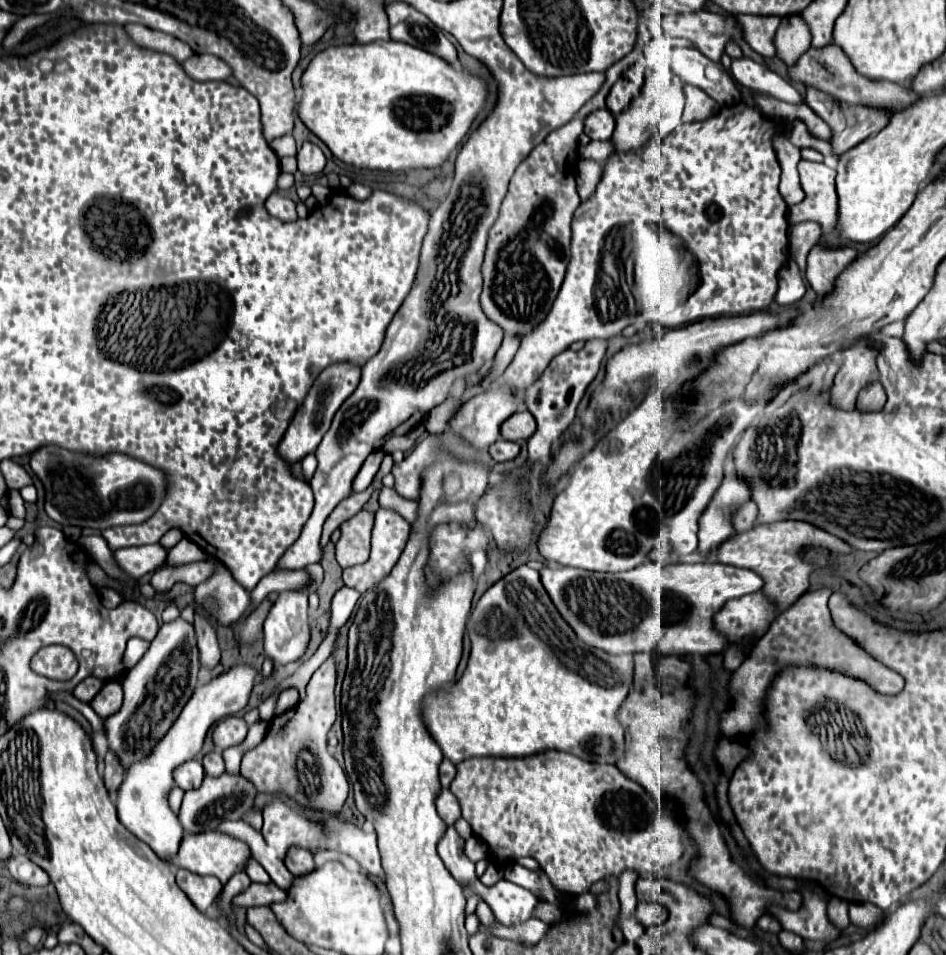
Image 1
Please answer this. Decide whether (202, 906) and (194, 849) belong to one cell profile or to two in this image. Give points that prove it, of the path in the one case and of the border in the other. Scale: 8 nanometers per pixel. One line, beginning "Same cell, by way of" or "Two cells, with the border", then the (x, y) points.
Two cells, with the border (175, 868), (184, 869), (184, 871), (189, 871), (195, 873), (196, 875), (216, 877), (216, 879), (220, 880), (223, 886)

